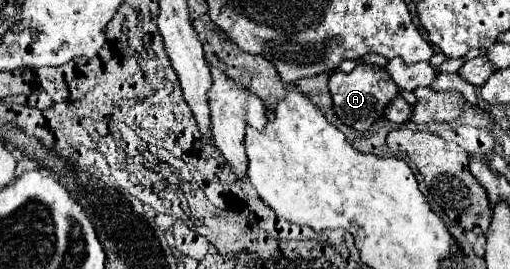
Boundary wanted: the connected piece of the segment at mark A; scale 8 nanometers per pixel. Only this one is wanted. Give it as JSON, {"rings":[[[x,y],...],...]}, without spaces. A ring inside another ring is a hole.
{"rings":[[[367,63],[357,65],[351,73],[335,69],[329,79],[329,91],[339,119],[357,131],[367,131],[369,123],[375,123],[383,115],[385,107],[399,95],[399,87],[393,83],[391,75],[383,67]]]}

